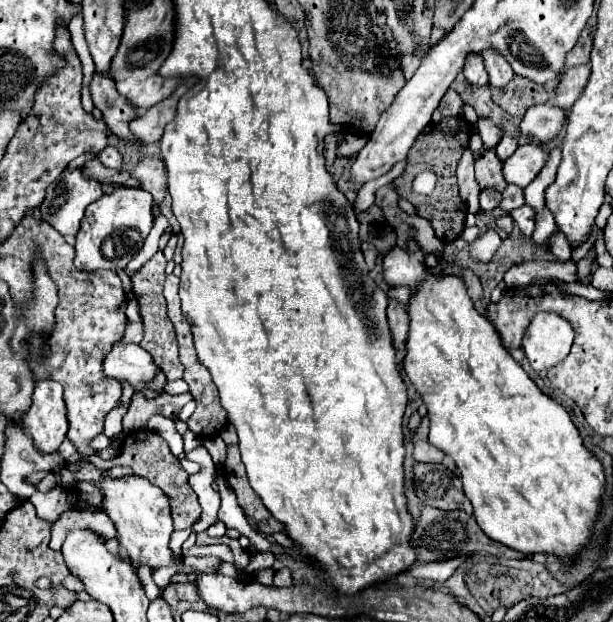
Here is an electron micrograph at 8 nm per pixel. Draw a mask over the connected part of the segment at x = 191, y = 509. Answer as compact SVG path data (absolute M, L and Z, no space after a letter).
M141 429L141 431L133 431L125 437L125 441L121 443L121 453L109 461L103 461L101 457L93 455L91 461L101 467L101 469L111 469L115 465L129 465L133 469L135 475L145 477L147 481L151 481L153 485L157 485L159 489L163 489L163 493L167 493L169 497L169 505L171 505L171 513L173 513L173 525L175 529L187 529L191 527L195 521L199 521L201 517L201 505L197 501L197 495L193 493L193 489L189 487L189 475L187 471L181 467L179 459L171 453L167 441L157 435L155 431L149 429Z

